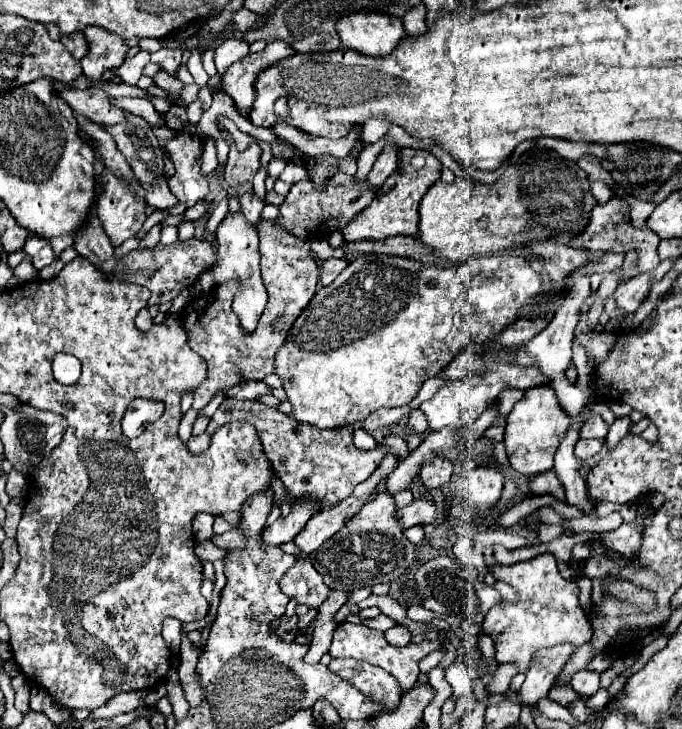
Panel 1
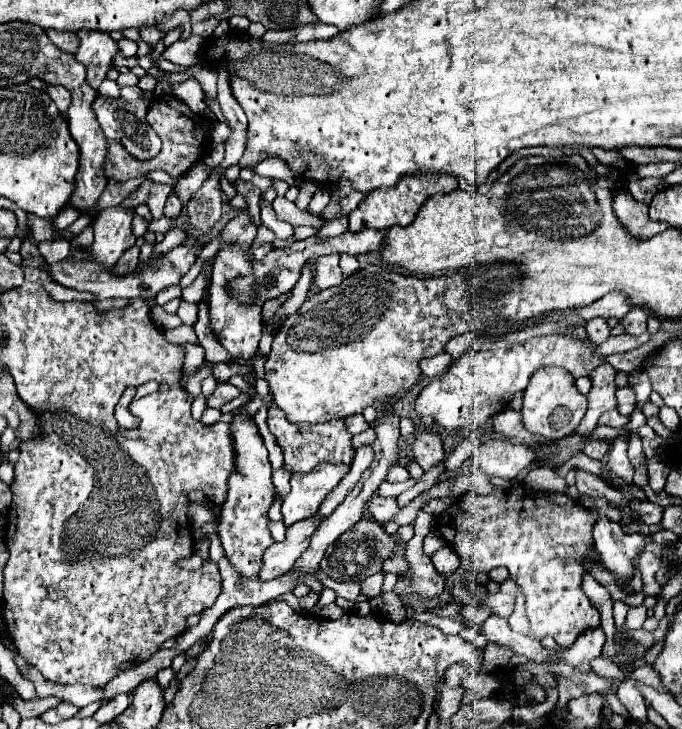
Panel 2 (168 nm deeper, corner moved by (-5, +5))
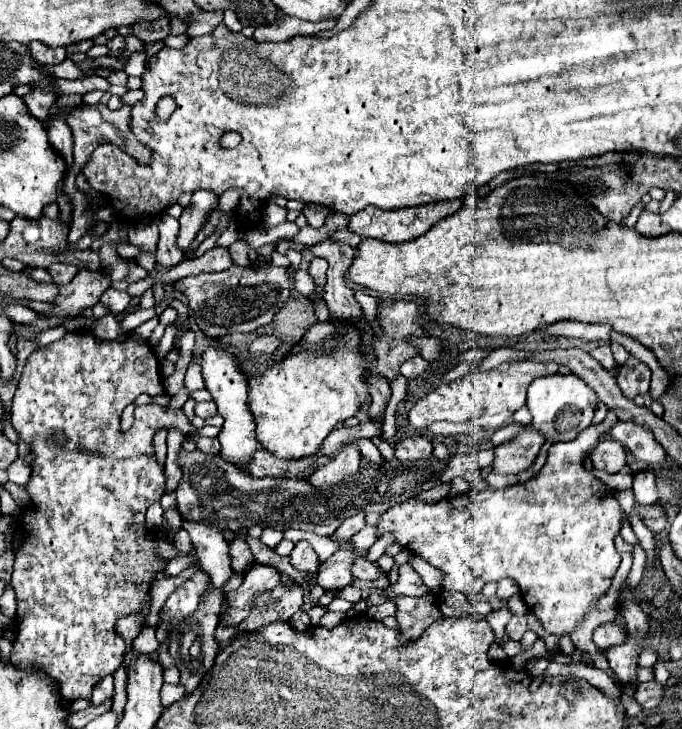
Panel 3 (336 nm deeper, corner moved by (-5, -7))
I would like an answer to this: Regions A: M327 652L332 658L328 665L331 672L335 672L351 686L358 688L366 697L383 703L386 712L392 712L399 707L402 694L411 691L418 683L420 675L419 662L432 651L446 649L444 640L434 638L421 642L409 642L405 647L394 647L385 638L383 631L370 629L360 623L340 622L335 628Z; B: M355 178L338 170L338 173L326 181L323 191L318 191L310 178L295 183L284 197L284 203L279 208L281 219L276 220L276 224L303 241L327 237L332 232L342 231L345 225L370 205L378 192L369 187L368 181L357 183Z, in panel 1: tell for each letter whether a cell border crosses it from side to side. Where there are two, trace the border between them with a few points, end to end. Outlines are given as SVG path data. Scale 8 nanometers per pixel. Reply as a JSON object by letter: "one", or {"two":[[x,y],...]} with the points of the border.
{"A":{"two":[[331,658],[349,657],[379,666],[396,680],[402,693]]},"B":"one"}

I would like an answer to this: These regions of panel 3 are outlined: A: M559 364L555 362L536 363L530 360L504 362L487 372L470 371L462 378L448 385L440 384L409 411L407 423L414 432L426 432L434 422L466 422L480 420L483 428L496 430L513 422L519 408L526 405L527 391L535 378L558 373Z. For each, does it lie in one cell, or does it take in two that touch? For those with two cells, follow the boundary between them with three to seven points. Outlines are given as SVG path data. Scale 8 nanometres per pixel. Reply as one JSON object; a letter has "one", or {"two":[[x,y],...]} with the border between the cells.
{"A":"one"}

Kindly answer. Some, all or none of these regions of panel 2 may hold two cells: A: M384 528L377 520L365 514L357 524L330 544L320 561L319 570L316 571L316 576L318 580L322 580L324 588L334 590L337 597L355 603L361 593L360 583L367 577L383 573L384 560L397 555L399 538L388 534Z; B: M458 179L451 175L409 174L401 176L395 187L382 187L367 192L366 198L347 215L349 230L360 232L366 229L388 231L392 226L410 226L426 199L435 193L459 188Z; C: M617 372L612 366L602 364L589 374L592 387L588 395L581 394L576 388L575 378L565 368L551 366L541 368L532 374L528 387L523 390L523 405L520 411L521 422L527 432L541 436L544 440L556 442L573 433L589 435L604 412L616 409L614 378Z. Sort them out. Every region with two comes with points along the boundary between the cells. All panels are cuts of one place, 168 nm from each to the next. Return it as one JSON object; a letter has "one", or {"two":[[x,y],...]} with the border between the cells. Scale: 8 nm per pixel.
{"A":{"two":[[319,569],[336,581],[356,581],[359,583]]},"B":"one","C":{"two":[[587,395],[586,411],[575,428],[575,432]]}}

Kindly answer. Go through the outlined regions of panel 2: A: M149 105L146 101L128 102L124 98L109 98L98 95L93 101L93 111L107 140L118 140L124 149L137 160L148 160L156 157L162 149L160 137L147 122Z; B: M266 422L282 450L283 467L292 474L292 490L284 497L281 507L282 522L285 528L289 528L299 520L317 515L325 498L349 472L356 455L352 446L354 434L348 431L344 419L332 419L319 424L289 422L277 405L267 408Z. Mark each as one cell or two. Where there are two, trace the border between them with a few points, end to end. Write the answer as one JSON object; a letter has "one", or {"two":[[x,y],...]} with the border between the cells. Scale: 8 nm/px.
{"A":"one","B":{"two":[[350,466],[345,463],[324,462],[316,465],[310,471],[292,474]]}}

